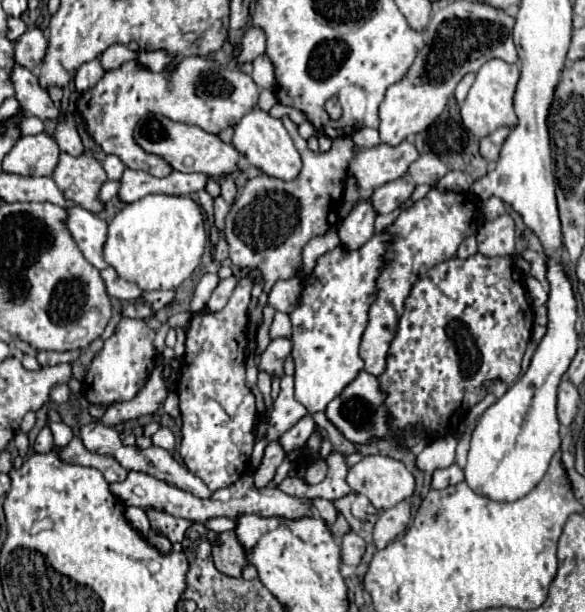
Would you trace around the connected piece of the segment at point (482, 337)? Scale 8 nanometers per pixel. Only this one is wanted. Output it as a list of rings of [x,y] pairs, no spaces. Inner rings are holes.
[[[476,253],[468,259],[458,259],[452,257],[450,261],[444,261],[440,265],[436,265],[434,269],[430,269],[410,291],[406,305],[404,305],[404,313],[400,317],[400,325],[398,325],[398,333],[394,337],[394,341],[390,343],[390,351],[388,351],[388,363],[386,363],[386,371],[382,375],[378,375],[380,381],[380,389],[384,393],[384,405],[388,409],[388,417],[390,417],[390,429],[392,429],[392,443],[398,447],[406,447],[412,449],[416,447],[420,441],[432,441],[434,437],[444,437],[450,433],[458,433],[458,425],[462,421],[462,417],[470,411],[470,407],[474,407],[478,401],[482,401],[488,393],[486,381],[500,381],[504,385],[510,385],[518,379],[520,375],[520,363],[524,357],[524,351],[528,347],[530,341],[530,333],[532,333],[532,325],[534,325],[534,311],[532,305],[526,299],[526,287],[524,287],[524,277],[520,273],[520,269],[516,267],[512,257],[486,257],[482,253]]]

